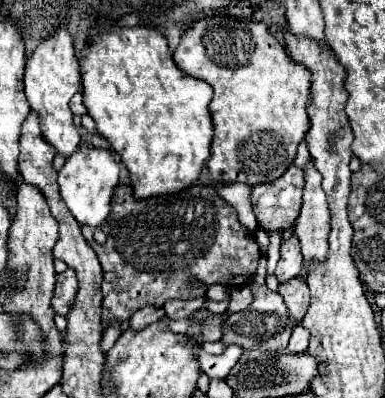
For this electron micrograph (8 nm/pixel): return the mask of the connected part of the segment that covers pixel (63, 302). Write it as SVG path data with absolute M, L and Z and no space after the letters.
M71 269L63 271L57 275L57 283L55 283L55 291L53 291L53 311L57 315L67 315L69 305L73 303L77 293L77 279L75 273Z

